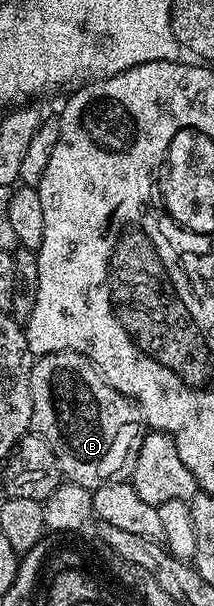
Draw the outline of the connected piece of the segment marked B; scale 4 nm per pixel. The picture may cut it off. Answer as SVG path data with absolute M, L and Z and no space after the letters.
M58 351L52 355L40 355L31 364L31 427L52 450L60 476L66 482L94 489L114 480L123 462L125 467L141 435L141 415L136 404L108 385L103 374L84 355Z

